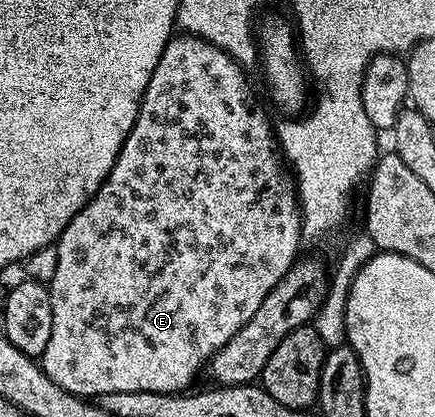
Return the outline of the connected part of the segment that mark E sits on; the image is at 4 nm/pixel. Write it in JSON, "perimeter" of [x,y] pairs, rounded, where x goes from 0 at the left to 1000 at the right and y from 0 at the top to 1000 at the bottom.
{"perimeter":[[[414,79],[386,96],[372,137],[345,185],[345,204],[336,204],[336,223],[322,245],[317,281],[308,290],[308,300],[299,309],[280,357],[271,367],[262,405],[253,405],[244,434],[225,453],[225,463],[172,516],[161,530],[161,540],[152,540],[152,549],[124,585],[133,607],[133,645],[124,645],[124,664],[110,691],[115,727],[122,734],[122,789],[115,794],[115,813],[97,854],[97,878],[103,894],[124,916],[143,923],[143,933],[152,933],[161,942],[186,952],[228,952],[244,942],[294,942],[299,938],[393,938],[414,942],[425,933],[439,930],[448,921],[441,916],[448,914],[451,897],[467,880],[471,887],[474,873],[485,863],[490,847],[501,837],[510,837],[510,827],[520,827],[520,818],[529,818],[529,808],[538,808],[538,799],[547,799],[547,789],[556,789],[556,779],[566,779],[566,770],[575,770],[575,760],[584,760],[584,748],[593,741],[593,731],[602,731],[602,722],[611,722],[611,712],[634,691],[639,674],[669,645],[674,631],[683,628],[685,614],[692,609],[692,604],[687,607],[690,583],[694,585],[690,482],[680,475],[680,444],[674,422],[657,408],[655,384],[646,374],[644,355],[634,338],[628,288],[616,288],[616,276],[605,266],[605,254],[595,245],[575,247],[575,257],[561,257],[552,247],[556,213],[515,213],[515,141],[520,137],[522,129],[515,122],[508,132],[501,132],[501,115],[492,106],[471,94],[457,94],[451,84]]]}

